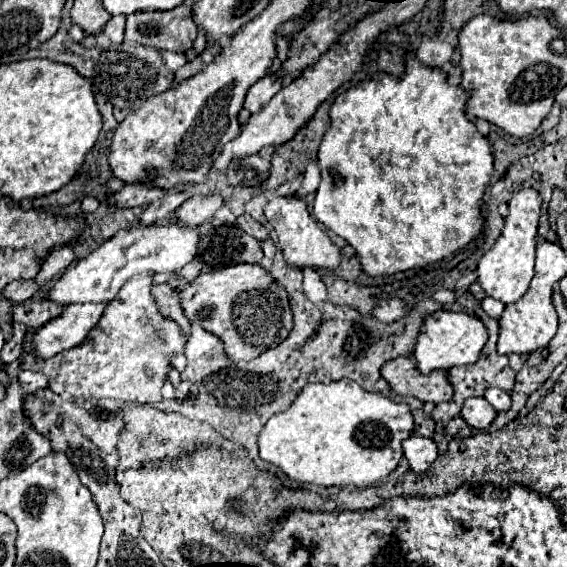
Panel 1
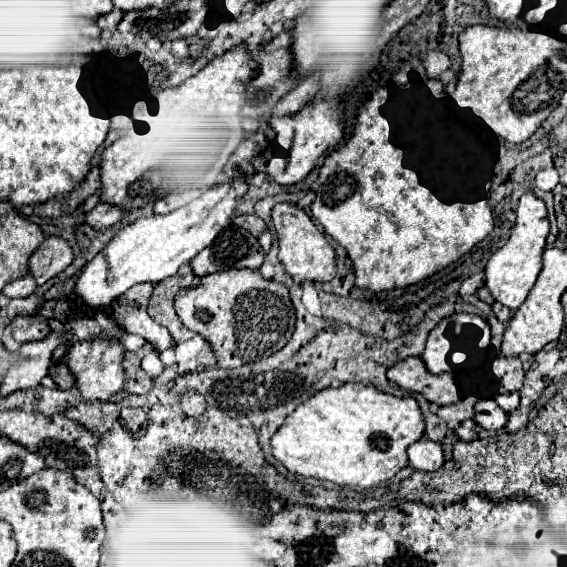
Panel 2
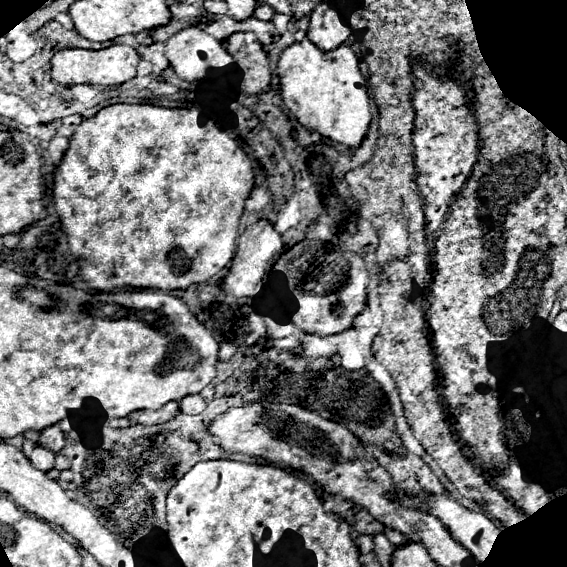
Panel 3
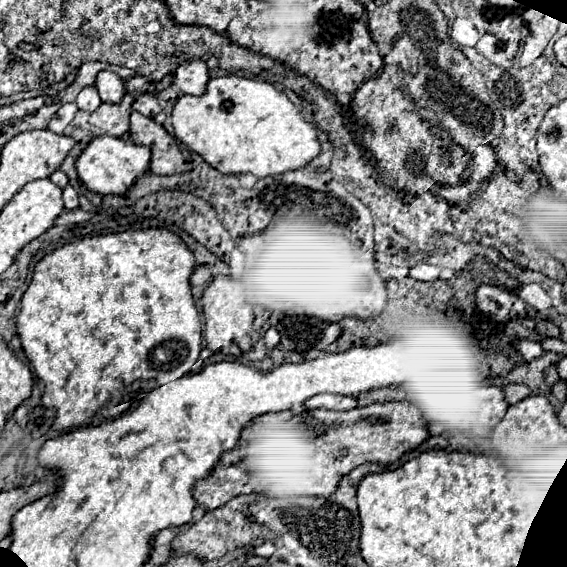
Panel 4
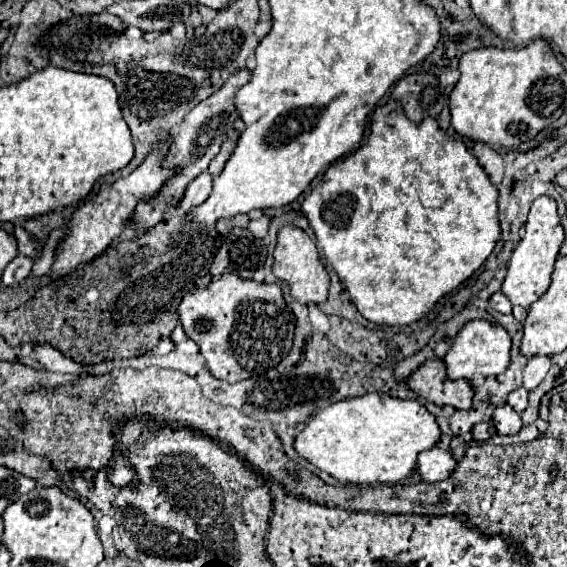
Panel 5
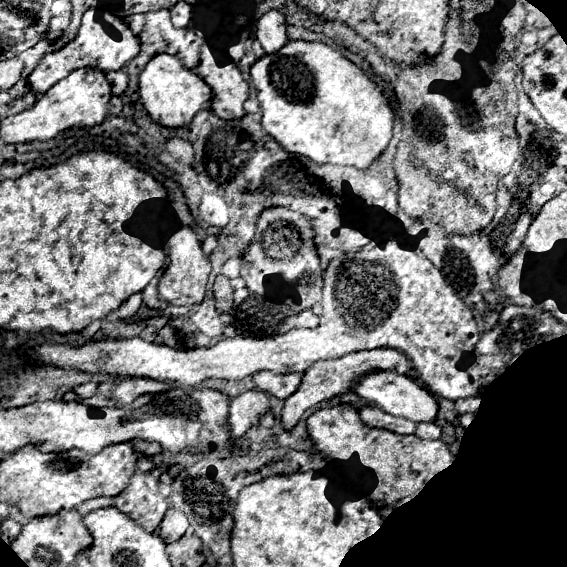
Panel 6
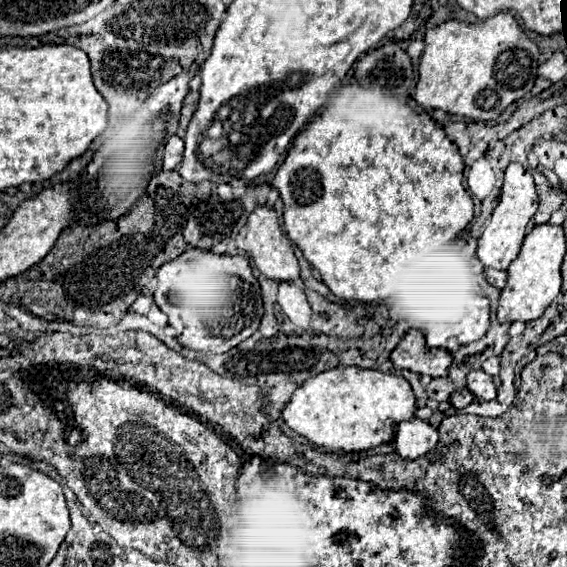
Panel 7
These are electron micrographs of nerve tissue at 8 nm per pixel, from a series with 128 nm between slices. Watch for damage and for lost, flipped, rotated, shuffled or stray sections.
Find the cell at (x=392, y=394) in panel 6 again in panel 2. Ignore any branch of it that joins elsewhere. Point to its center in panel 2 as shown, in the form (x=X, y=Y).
(x=151, y=249)

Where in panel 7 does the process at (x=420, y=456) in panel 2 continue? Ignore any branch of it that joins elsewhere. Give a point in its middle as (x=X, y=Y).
(x=414, y=438)

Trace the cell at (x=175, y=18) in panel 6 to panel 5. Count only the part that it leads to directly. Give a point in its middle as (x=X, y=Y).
(x=519, y=399)

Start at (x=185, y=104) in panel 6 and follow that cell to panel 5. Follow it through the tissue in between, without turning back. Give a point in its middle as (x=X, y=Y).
(x=477, y=350)

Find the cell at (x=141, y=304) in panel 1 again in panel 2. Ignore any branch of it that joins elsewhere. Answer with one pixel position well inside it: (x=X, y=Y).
(x=97, y=365)

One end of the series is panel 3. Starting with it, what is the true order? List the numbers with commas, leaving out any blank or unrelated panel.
3, 7, 5, 4, 2, 1, 6

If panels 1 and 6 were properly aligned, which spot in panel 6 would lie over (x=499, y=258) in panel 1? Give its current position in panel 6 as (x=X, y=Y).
(x=73, y=102)

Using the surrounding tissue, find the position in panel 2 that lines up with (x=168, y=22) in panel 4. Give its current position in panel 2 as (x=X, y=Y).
(x=473, y=501)

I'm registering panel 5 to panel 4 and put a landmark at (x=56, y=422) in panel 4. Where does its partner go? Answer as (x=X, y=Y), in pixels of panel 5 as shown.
(x=413, y=90)

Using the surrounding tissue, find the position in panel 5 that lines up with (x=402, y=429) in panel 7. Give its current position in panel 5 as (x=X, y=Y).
(x=432, y=463)

